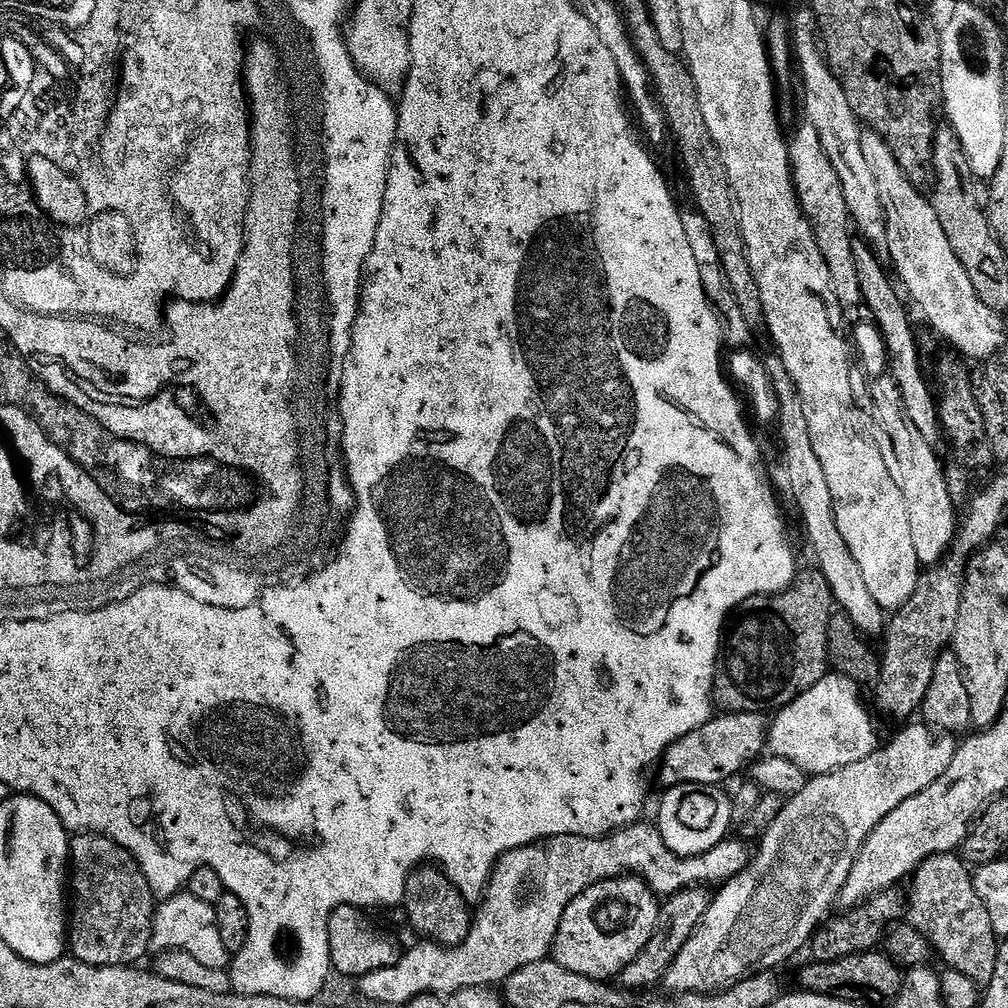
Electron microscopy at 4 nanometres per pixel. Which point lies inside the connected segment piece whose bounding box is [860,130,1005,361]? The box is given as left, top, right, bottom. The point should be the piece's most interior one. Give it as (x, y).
(938, 283)

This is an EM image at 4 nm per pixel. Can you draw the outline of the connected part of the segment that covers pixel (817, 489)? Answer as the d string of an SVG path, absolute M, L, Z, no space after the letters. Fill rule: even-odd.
M818 458L815 460L788 460L788 464L784 464L784 480L788 480L788 488L792 488L792 497L790 498L791 503L796 503L796 508L800 511L800 520L804 523L804 532L808 535L808 544L812 547L812 552L816 555L816 564L820 567L820 572L824 575L824 580L828 583L828 588L832 591L831 599L834 601L836 599L836 604L841 613L847 616L851 620L852 624L855 626L857 632L861 634L867 634L867 632L877 632L877 634L883 633L886 628L886 612L885 609L878 606L878 602L874 602L874 594L870 594L870 590L866 590L866 582L862 579L862 570L858 570L858 564L854 562L854 558L850 554L850 550L846 546L846 542L842 542L842 536L838 534L838 528L836 526L836 515L834 514L832 499L830 498L830 492L826 486L826 476L822 474L822 464L818 462Z

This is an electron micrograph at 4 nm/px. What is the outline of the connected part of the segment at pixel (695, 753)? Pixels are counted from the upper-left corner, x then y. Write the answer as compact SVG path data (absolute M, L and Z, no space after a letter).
M729 712L727 714L720 714L720 717L710 718L705 724L693 727L692 731L684 733L684 737L681 740L673 740L669 743L668 747L663 749L662 761L664 760L664 765L660 768L660 780L664 783L663 787L665 789L670 789L676 787L678 784L699 784L701 786L720 786L725 782L723 780L728 780L731 778L735 772L740 771L746 764L751 765L753 761L761 755L760 751L765 751L766 748L766 720L765 717L758 712Z

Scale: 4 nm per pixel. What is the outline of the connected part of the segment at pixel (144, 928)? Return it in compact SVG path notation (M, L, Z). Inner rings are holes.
M82 832L73 835L70 840L70 919L66 924L66 944L71 955L81 960L84 964L98 966L99 968L119 968L132 966L144 956L144 951L149 951L152 939L152 925L154 923L154 893L149 888L146 878L141 874L136 860L120 844L116 844L109 836L101 836L95 832Z

